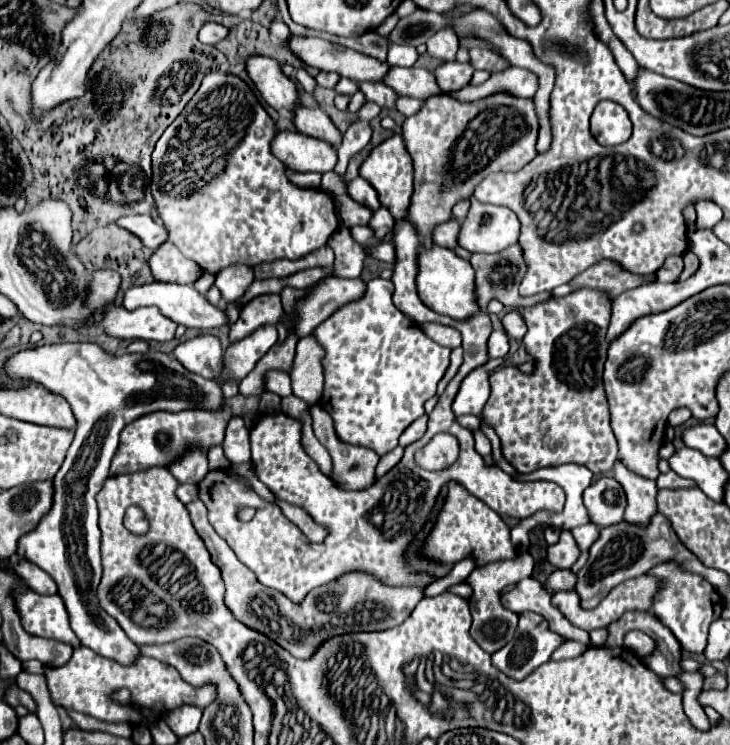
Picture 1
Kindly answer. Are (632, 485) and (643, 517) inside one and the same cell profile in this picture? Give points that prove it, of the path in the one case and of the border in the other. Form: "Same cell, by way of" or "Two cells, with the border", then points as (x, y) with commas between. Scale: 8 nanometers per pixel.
Same cell, by way of (638, 501)

